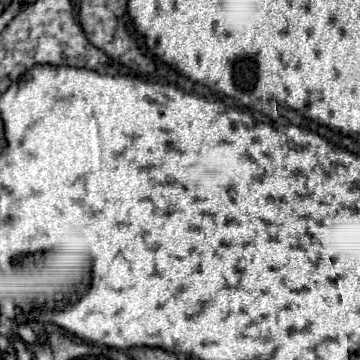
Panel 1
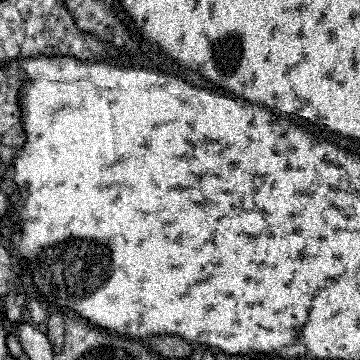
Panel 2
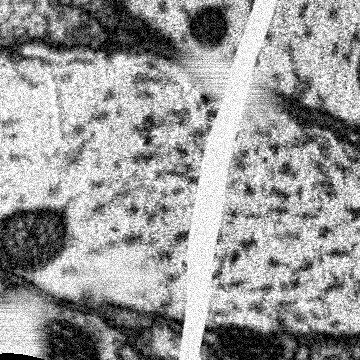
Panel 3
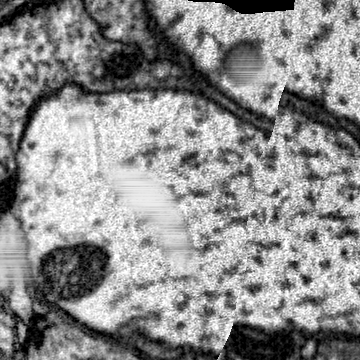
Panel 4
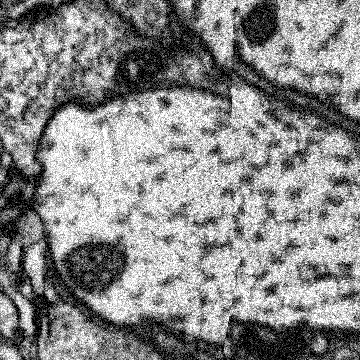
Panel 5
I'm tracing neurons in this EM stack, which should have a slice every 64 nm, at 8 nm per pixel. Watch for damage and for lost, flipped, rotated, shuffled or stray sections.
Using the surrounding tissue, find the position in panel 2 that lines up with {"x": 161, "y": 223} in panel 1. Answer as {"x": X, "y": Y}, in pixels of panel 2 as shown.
{"x": 175, "y": 216}

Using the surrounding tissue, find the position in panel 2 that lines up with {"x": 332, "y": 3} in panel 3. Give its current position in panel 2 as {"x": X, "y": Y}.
{"x": 331, "y": 20}

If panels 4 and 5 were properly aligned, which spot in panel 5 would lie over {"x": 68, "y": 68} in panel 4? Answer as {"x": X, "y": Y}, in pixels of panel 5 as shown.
{"x": 83, "y": 67}

